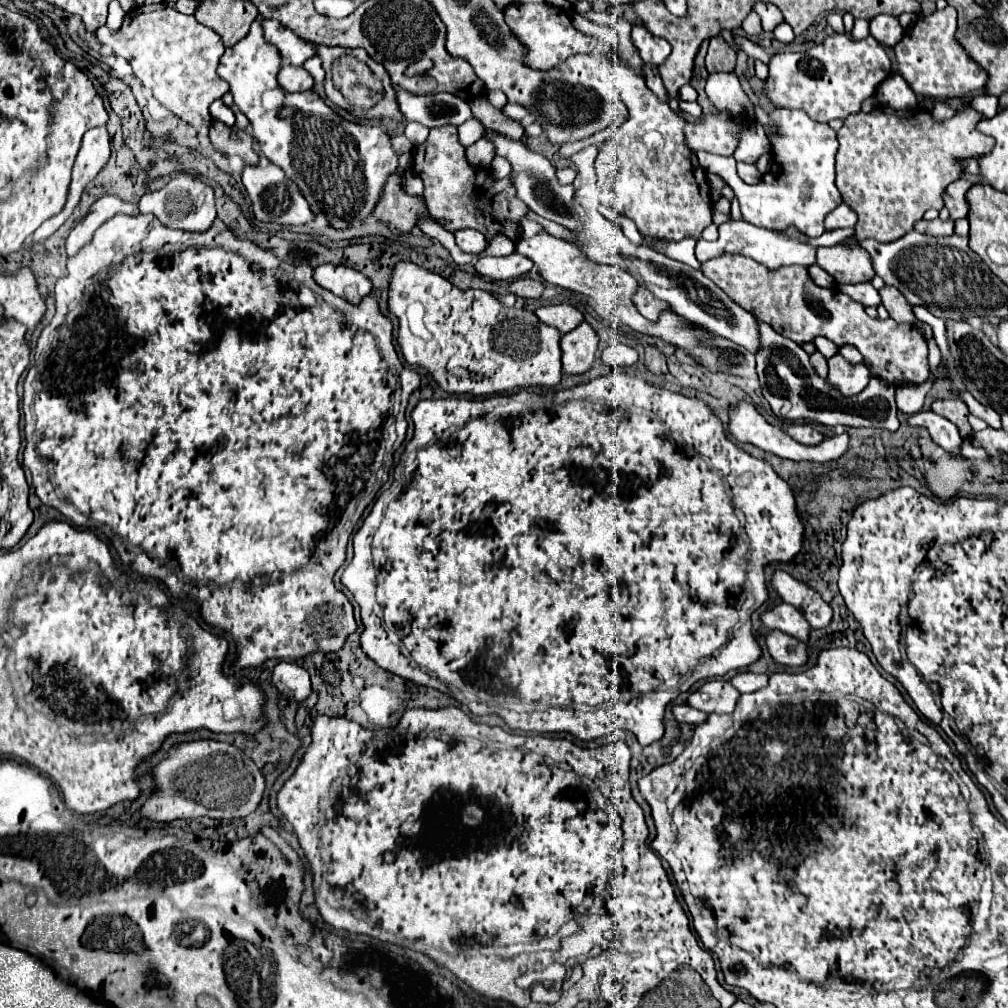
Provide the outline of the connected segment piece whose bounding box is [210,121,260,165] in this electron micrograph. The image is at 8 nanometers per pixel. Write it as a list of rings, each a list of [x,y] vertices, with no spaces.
[[[214,121],[210,131],[210,141],[216,151],[224,155],[240,155],[246,165],[258,163],[258,153],[254,149],[254,137],[238,127],[228,127],[220,121]]]

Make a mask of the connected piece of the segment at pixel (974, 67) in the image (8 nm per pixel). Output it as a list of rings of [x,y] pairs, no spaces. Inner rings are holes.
[[[946,7],[944,11],[934,11],[932,15],[918,19],[914,27],[904,33],[902,41],[896,43],[896,69],[918,97],[960,97],[984,91],[988,73],[956,41],[956,31],[956,9]]]

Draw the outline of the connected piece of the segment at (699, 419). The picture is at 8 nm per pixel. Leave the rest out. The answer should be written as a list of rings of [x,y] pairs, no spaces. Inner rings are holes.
[[[614,371],[606,377],[598,377],[590,383],[558,393],[556,391],[534,393],[524,389],[510,397],[502,395],[482,400],[468,399],[466,396],[448,396],[434,401],[426,399],[414,407],[412,421],[416,431],[414,439],[410,441],[404,453],[406,459],[410,455],[408,459],[410,463],[406,463],[404,467],[404,487],[396,499],[392,499],[393,496],[379,496],[376,499],[372,513],[362,523],[358,535],[354,537],[354,559],[342,573],[342,583],[352,591],[356,603],[362,609],[362,623],[366,629],[360,637],[360,645],[364,653],[372,661],[376,661],[382,669],[426,687],[434,687],[436,681],[428,673],[414,669],[408,657],[404,657],[404,653],[400,651],[400,647],[390,643],[386,635],[386,631],[390,629],[392,633],[398,635],[406,655],[410,655],[410,659],[416,665],[434,671],[440,681],[452,683],[460,691],[486,691],[486,693],[464,693],[464,697],[470,701],[484,699],[484,703],[492,703],[488,695],[496,695],[496,679],[504,683],[504,691],[512,695],[514,705],[524,703],[526,697],[532,695],[532,689],[536,689],[536,695],[532,695],[522,705],[522,711],[518,709],[508,711],[506,707],[496,705],[496,713],[504,717],[504,721],[512,729],[538,731],[538,733],[566,731],[582,741],[606,737],[616,729],[628,729],[638,737],[642,745],[650,745],[664,735],[664,723],[662,723],[664,707],[674,697],[678,697],[678,693],[684,687],[688,689],[690,685],[694,685],[694,681],[700,679],[726,675],[728,671],[746,667],[760,657],[762,651],[756,639],[752,637],[750,621],[738,623],[738,609],[742,607],[742,601],[746,599],[748,593],[752,593],[754,597],[752,609],[760,607],[768,599],[762,569],[766,563],[772,561],[790,561],[802,547],[804,527],[796,515],[796,503],[790,485],[782,477],[778,477],[766,461],[756,459],[744,453],[740,447],[736,447],[724,435],[720,419],[700,399],[690,399],[680,393],[668,391],[664,387],[648,385],[646,381],[634,375]],[[484,513],[486,515],[494,513],[498,515],[498,519],[496,517],[484,519]],[[380,607],[382,607],[384,625],[380,619]],[[548,689],[550,691],[554,689],[554,695],[542,695],[542,691]]]

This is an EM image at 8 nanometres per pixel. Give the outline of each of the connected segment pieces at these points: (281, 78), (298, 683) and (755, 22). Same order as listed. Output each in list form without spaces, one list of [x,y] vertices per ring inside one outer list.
[[[284,63],[278,71],[278,85],[286,93],[298,93],[298,91],[312,89],[314,79],[302,67],[292,67],[292,65]]]
[[[280,661],[274,667],[272,683],[280,695],[284,695],[286,699],[298,701],[298,703],[304,701],[312,691],[306,669],[302,669],[300,665],[294,665],[294,663],[286,663],[286,661]]]
[[[752,11],[744,23],[742,23],[742,29],[748,33],[748,35],[760,35],[762,33],[762,25],[760,25],[760,19],[758,19],[758,13]]]

